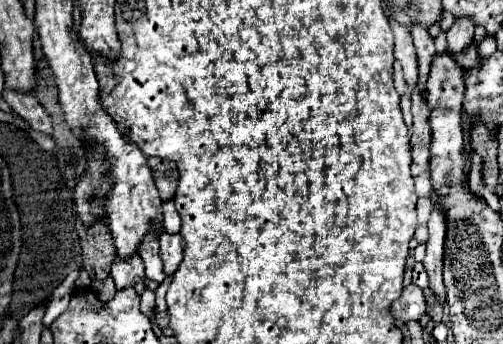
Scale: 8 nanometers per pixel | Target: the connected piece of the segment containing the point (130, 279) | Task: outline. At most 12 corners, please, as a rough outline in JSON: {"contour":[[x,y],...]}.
{"contour":[[140,255],[120,257],[112,263],[116,287],[134,285],[144,277]]}

